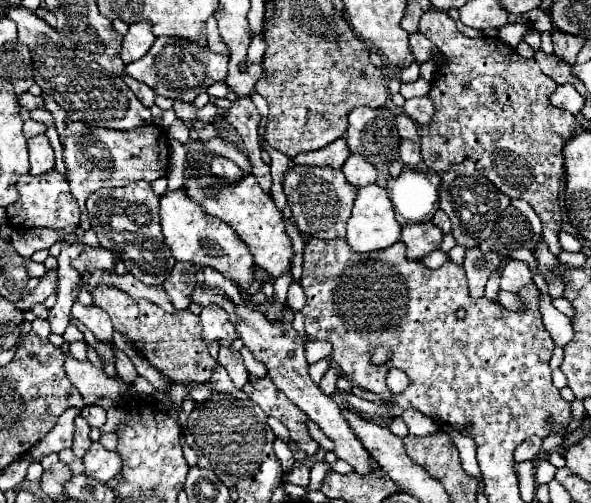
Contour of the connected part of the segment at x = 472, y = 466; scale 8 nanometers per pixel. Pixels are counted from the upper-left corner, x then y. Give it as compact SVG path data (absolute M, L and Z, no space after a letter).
M446 426L444 432L448 432L448 436L452 438L454 446L456 446L458 452L460 452L460 462L462 462L464 472L466 472L468 476L476 478L478 482L482 482L482 478L480 478L480 468L478 468L478 462L476 462L476 444L474 444L474 440L472 440L470 436L464 436L462 432L458 432L458 430L452 428L452 426Z

